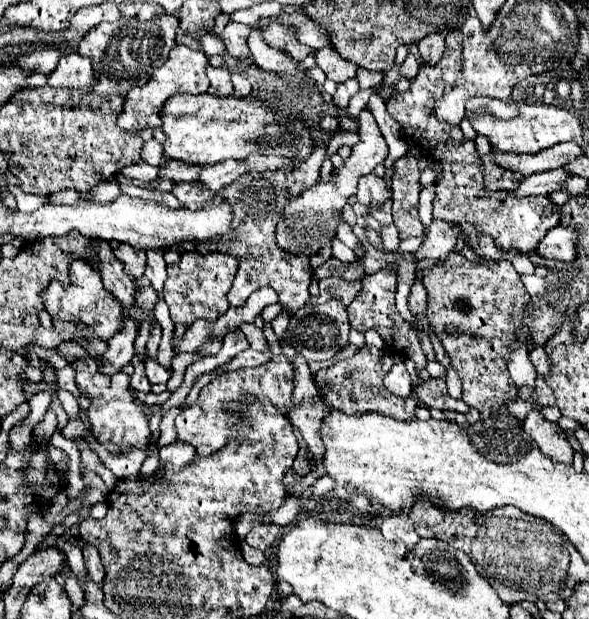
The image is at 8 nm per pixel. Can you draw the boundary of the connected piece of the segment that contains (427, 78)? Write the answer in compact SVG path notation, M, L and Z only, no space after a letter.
M450 29L446 35L446 49L444 57L438 61L436 67L422 67L420 73L416 75L414 83L410 85L408 91L398 93L396 97L388 99L386 109L388 113L402 125L408 141L418 147L426 157L434 159L440 163L442 171L440 177L436 179L436 197L434 197L434 219L442 219L448 223L456 223L456 225L464 225L470 223L476 229L488 233L494 237L496 245L510 249L510 247L518 247L522 251L532 251L536 249L536 245L542 241L544 233L548 233L548 229L552 229L554 225L560 223L560 207L554 205L548 197L516 197L510 191L486 191L484 187L484 165L482 165L482 155L476 151L476 143L466 139L462 129L458 125L450 125L446 121L440 121L434 113L434 103L438 97L444 95L446 87L458 87L462 83L462 41L463 36L459 29Z

